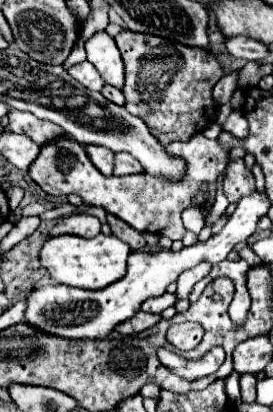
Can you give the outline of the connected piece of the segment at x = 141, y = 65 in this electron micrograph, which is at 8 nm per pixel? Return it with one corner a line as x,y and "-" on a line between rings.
124,30
114,40
118,44
118,50
122,52
124,66
126,66
126,86
124,86
126,106
124,108
132,116
138,116
140,120
144,120
154,138
158,138
164,146
170,142
176,142
176,140
186,142
194,134
202,132
212,122
216,122
216,110
218,108
216,108
216,102
212,98
212,88
224,76
224,70
212,54
206,54
200,48
188,48
188,46
172,44
170,40
164,40
164,38
158,38
152,34
136,36
130,30

